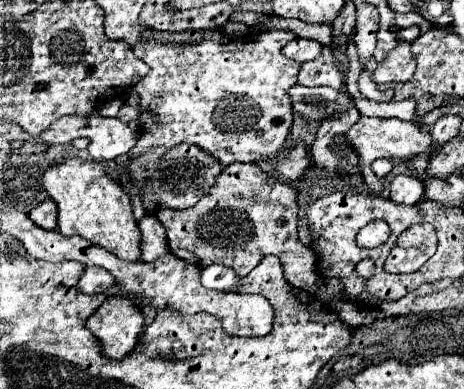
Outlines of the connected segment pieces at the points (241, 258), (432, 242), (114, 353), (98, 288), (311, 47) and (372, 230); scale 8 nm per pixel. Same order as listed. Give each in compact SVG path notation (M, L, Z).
M234 162L216 178L216 184L200 198L200 202L186 210L162 208L156 212L166 228L166 238L172 254L196 266L224 264L240 278L246 276L266 254L280 258L284 278L290 286L316 292L316 254L312 248L298 242L298 192L280 182L276 176L262 172L258 164Z
M414 224L398 236L384 268L392 274L416 272L436 252L436 230L430 224Z
M110 296L88 318L86 328L102 342L104 354L112 360L124 358L132 352L138 336L144 330L144 314L136 298Z
M88 266L84 270L84 274L80 276L78 288L84 294L96 294L96 292L106 292L108 288L112 288L116 282L112 278L112 274L108 274L106 270L100 270L96 266Z
M296 38L292 42L288 42L284 48L282 48L282 54L286 58L292 58L296 62L308 62L308 60L314 60L318 58L322 52L322 44L316 42L316 40L304 40L304 38Z
M372 220L358 232L356 242L362 248L376 248L376 246L384 244L388 240L388 236L390 236L390 226L382 220Z

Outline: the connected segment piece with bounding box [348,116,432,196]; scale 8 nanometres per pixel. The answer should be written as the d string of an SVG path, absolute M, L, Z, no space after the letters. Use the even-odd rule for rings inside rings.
M360 116L358 122L348 130L348 140L352 144L352 148L358 154L358 164L362 171L367 186L372 190L374 196L380 196L382 192L383 182L379 177L372 177L371 164L378 158L400 158L400 160L408 160L410 156L416 156L424 150L428 150L432 146L432 138L428 134L428 130L422 130L420 126L416 126L414 122L404 122L398 118L368 118L368 116Z

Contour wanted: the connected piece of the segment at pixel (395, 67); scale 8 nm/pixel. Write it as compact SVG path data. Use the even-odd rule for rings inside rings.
M398 42L396 48L386 56L382 64L374 70L374 80L378 84L384 82L408 82L412 80L416 70L416 60L410 50L410 42Z

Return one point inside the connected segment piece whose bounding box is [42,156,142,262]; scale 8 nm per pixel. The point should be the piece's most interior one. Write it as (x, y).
(90, 203)

